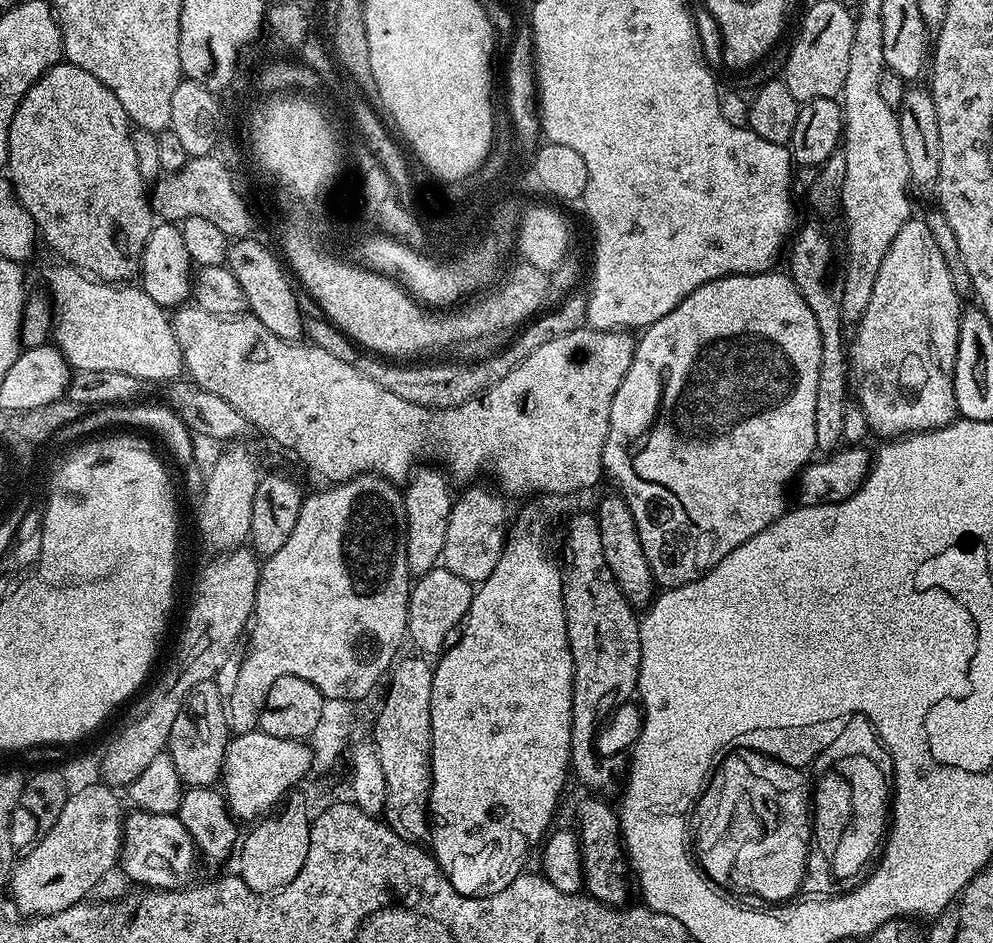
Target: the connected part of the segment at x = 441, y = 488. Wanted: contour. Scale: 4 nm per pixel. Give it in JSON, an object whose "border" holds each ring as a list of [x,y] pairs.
{"border":[[[417,467],[407,481],[408,489],[405,487],[402,492],[404,509],[408,515],[406,562],[409,573],[416,578],[425,576],[431,568],[435,568],[441,563],[446,542],[448,514],[452,511],[454,503],[453,493],[448,493],[449,481],[446,479],[445,473],[439,467],[436,468]]]}

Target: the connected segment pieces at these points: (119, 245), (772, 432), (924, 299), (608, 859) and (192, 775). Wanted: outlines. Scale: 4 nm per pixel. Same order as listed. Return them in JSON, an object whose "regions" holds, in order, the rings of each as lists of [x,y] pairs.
{"regions":[[[[61,62],[53,66],[49,72],[45,72],[36,80],[34,86],[22,98],[14,118],[10,122],[10,138],[8,139],[7,175],[12,181],[12,188],[16,191],[16,197],[22,202],[22,206],[30,214],[30,218],[36,224],[39,239],[44,240],[60,255],[63,263],[79,268],[81,272],[101,282],[128,282],[140,271],[140,259],[146,246],[146,238],[150,238],[150,230],[154,223],[154,213],[149,197],[146,195],[146,185],[142,174],[138,174],[138,157],[134,155],[134,142],[132,141],[133,125],[128,119],[126,110],[122,110],[122,102],[110,94],[94,74],[82,70],[78,66]]],[[[776,271],[759,272],[753,276],[723,276],[698,286],[694,294],[682,298],[666,318],[658,318],[658,322],[639,333],[630,370],[626,370],[626,378],[622,378],[618,394],[614,394],[604,447],[604,470],[607,479],[616,483],[615,491],[628,503],[646,562],[652,567],[652,574],[661,589],[677,588],[705,576],[715,564],[726,558],[726,554],[730,554],[730,550],[742,546],[742,542],[754,538],[754,534],[773,524],[786,511],[784,487],[795,476],[799,477],[805,465],[817,455],[814,405],[818,398],[822,338],[818,334],[818,322],[814,322],[814,314],[810,306],[806,306],[802,294],[798,294],[791,276]]],[[[911,218],[905,222],[899,230],[897,237],[890,243],[886,251],[882,266],[878,269],[877,281],[874,282],[874,290],[871,291],[870,302],[861,318],[854,324],[856,333],[850,336],[850,372],[854,377],[854,400],[864,411],[866,422],[873,433],[884,436],[880,438],[903,438],[914,432],[928,432],[932,428],[940,428],[943,424],[950,424],[957,419],[956,399],[954,398],[954,362],[958,354],[958,330],[960,329],[960,317],[962,315],[962,296],[956,292],[951,284],[950,270],[946,261],[930,234],[929,227],[923,219]]],[[[598,796],[582,799],[576,806],[580,828],[576,833],[580,842],[581,872],[585,891],[592,899],[602,901],[612,907],[621,907],[627,903],[630,869],[623,851],[620,838],[620,822],[615,811]]],[[[216,680],[198,682],[198,686],[190,686],[180,703],[178,718],[168,735],[167,754],[174,762],[174,770],[178,770],[181,781],[185,785],[213,787],[221,779],[224,770],[224,755],[228,749],[230,729],[226,711],[226,696],[220,693]]]]}

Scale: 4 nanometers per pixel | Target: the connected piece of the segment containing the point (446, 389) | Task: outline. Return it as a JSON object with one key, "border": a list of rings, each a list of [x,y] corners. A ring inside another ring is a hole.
{"border":[[[573,291],[551,310],[537,315],[511,343],[501,348],[499,352],[487,358],[477,359],[475,362],[455,363],[454,370],[458,373],[460,382],[454,383],[444,382],[436,377],[434,369],[423,368],[423,363],[420,362],[389,362],[375,354],[365,354],[339,328],[329,324],[327,319],[319,319],[309,319],[306,324],[307,339],[315,347],[326,350],[326,354],[334,354],[334,358],[342,358],[342,362],[346,362],[346,366],[354,366],[354,370],[358,370],[362,378],[370,378],[370,382],[382,386],[382,390],[395,394],[405,402],[414,402],[425,410],[443,410],[456,408],[470,398],[481,396],[484,391],[490,390],[490,386],[498,386],[498,382],[502,382],[502,378],[506,378],[506,374],[510,374],[514,366],[530,358],[530,354],[538,350],[538,346],[542,346],[545,342],[554,342],[554,338],[562,338],[574,330],[585,327],[586,296],[583,291]]]}

